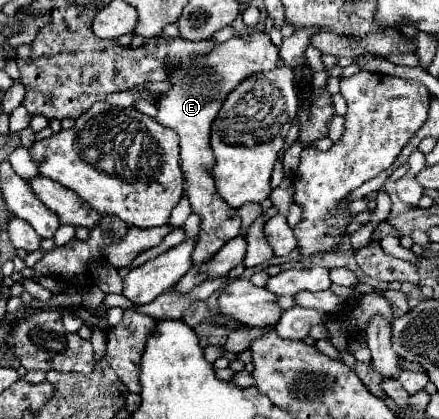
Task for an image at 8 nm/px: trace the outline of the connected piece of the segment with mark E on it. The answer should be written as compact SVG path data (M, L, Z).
M254 32L248 40L236 36L216 46L208 56L202 56L190 62L190 68L186 72L180 72L170 80L174 88L160 98L156 120L172 128L180 136L180 162L188 182L188 200L192 204L192 210L202 216L198 244L194 250L194 266L208 260L212 254L216 254L216 250L220 250L220 246L224 246L224 242L240 234L238 210L230 208L218 196L214 188L214 180L208 174L210 166L214 164L214 154L210 148L210 124L216 118L228 90L232 90L236 82L242 82L244 78L248 78L248 74L274 70L276 58L278 58L276 46L262 32Z

